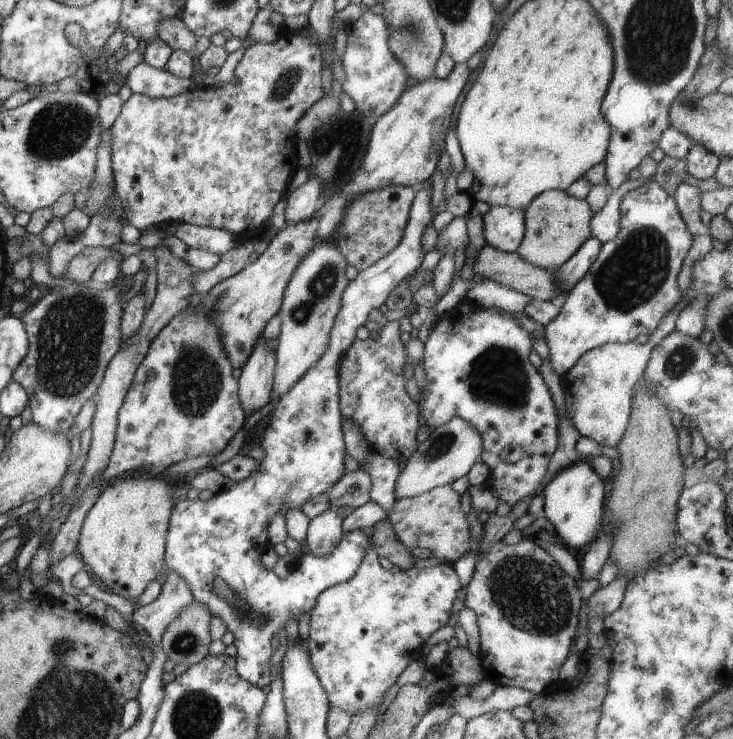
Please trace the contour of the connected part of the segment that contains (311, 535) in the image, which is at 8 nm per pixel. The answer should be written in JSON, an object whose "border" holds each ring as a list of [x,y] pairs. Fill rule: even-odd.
{"border":[[[330,507],[311,519],[304,539],[308,551],[317,557],[329,555],[342,538],[343,518],[340,509]]]}

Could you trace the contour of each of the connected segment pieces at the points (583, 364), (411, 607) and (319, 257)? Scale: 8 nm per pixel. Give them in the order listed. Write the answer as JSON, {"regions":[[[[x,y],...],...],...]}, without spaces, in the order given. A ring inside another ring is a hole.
{"regions":[[[[673,307],[671,314],[663,317],[657,327],[649,334],[647,342],[639,345],[636,342],[629,343],[603,343],[597,347],[587,350],[573,364],[573,367],[560,377],[561,389],[565,392],[567,416],[569,416],[573,427],[581,436],[595,441],[598,445],[614,448],[621,436],[625,433],[630,418],[630,401],[633,388],[642,376],[643,368],[646,366],[650,351],[667,335],[674,330],[674,323],[679,309]]],[[[369,548],[353,577],[321,591],[308,613],[305,650],[328,703],[348,711],[351,716],[363,706],[379,706],[386,690],[395,683],[404,668],[418,658],[416,653],[429,635],[445,626],[459,588],[452,564],[441,562],[421,570],[414,566],[409,569],[393,566],[390,570],[384,570],[375,552]]],[[[327,240],[316,245],[295,268],[279,308],[281,331],[275,348],[274,374],[271,398],[279,398],[321,357],[327,343],[327,334],[339,309],[340,297],[348,284],[344,278],[346,261],[335,242]]]]}

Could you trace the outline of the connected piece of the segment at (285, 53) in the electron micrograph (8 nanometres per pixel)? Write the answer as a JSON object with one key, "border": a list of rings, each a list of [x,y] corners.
{"border":[[[281,32],[278,40],[271,43],[253,42],[241,56],[233,72],[234,80],[221,85],[219,88],[205,90],[196,86],[181,95],[171,96],[167,99],[151,99],[144,95],[132,93],[122,106],[119,115],[108,129],[110,135],[110,160],[113,172],[114,194],[119,198],[118,208],[124,214],[127,225],[138,231],[157,226],[161,222],[179,222],[199,227],[212,227],[230,234],[237,235],[249,230],[255,230],[265,225],[274,206],[287,195],[287,184],[298,166],[295,156],[296,123],[297,120],[323,96],[321,88],[321,56],[318,44],[314,44],[310,36],[302,36],[299,32]]]}

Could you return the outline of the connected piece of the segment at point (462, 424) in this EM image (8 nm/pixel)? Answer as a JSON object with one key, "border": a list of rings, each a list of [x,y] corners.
{"border":[[[451,418],[446,424],[431,429],[429,436],[418,444],[413,455],[406,460],[394,485],[394,499],[413,497],[435,486],[453,483],[468,474],[482,451],[482,437],[478,430],[461,418]]]}

